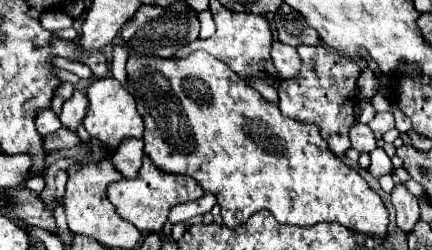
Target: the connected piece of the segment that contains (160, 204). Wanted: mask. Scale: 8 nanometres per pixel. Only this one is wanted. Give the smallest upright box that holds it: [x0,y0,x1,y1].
[108,155,204,233]

